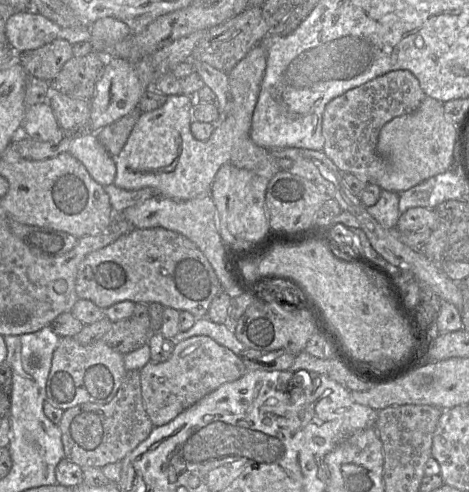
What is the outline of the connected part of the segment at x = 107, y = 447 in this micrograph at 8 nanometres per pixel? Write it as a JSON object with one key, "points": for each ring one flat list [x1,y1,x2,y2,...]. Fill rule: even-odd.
{"points":[[140,370,127,371,120,388,109,403,84,403,64,410,58,426,65,458,81,468,102,468,107,464,122,461,154,428,144,407]]}

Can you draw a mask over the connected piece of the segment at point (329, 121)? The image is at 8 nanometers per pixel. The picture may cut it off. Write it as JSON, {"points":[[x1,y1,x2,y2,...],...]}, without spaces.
{"points":[[394,70,332,99,323,113,323,152,341,172,376,184,385,173,385,162,377,152,381,128,393,118,415,111,425,97,418,80,410,71]]}

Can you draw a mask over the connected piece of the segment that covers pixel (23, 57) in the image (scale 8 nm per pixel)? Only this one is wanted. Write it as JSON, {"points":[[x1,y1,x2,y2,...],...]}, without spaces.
{"points":[[56,38,37,49,17,55,17,61,28,75,52,82,63,65,73,57,72,48,68,41]]}

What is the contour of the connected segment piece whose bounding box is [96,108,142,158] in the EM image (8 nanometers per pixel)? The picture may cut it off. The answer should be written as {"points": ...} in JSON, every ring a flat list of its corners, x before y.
{"points":[[137,108,96,133,100,144,111,157,115,158,121,152,141,114]]}

